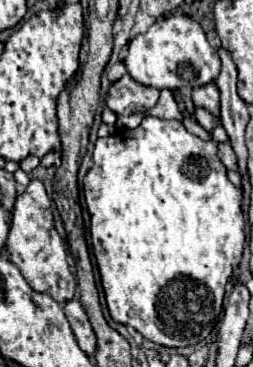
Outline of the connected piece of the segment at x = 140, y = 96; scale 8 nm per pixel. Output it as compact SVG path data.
M124 75L120 81L112 83L106 105L116 115L132 115L136 111L146 111L156 105L160 91L154 87L146 87L138 81L134 81L130 75Z

